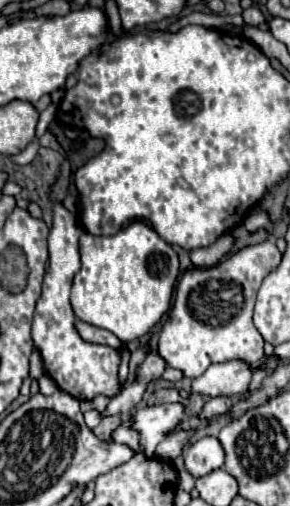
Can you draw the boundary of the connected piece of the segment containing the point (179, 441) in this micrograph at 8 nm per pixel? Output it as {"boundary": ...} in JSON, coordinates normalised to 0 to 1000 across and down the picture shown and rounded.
{"boundary":[[[624,848],[624,852],[583,860],[562,875],[548,875],[548,883],[534,887],[534,899],[555,907],[603,911],[631,895],[631,883],[652,875],[659,860],[666,860],[666,852],[652,852],[652,848]]]}

